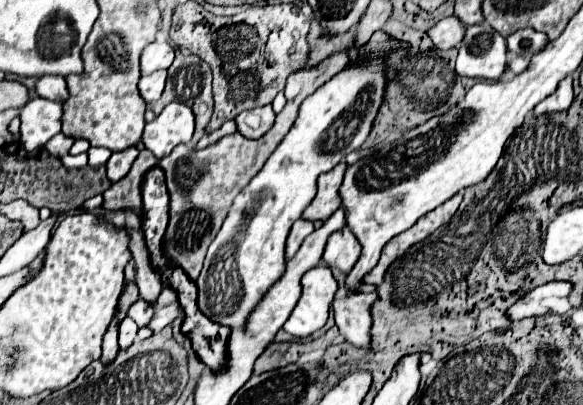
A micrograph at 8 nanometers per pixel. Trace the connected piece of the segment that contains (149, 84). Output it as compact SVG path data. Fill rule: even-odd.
M156 70L154 74L148 74L148 76L140 78L138 90L140 90L142 98L150 104L150 102L156 102L162 96L164 82L166 82L166 70Z

